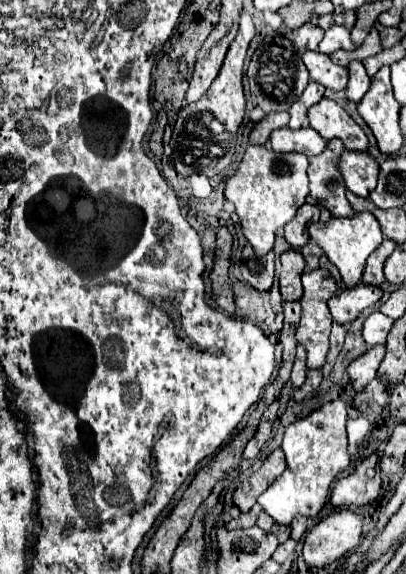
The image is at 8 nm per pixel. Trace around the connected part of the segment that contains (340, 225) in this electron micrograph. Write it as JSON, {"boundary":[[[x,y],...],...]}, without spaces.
{"boundary":[[[367,212],[355,214],[353,218],[331,218],[327,222],[315,222],[309,226],[309,236],[315,244],[323,248],[327,258],[337,266],[337,270],[341,272],[343,284],[347,288],[353,288],[361,282],[361,274],[369,254],[383,242],[379,222],[373,218],[373,214],[367,214]]]}

